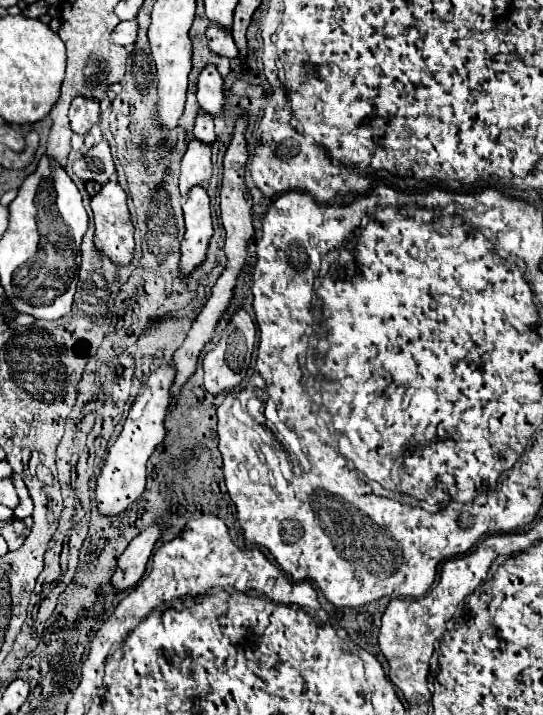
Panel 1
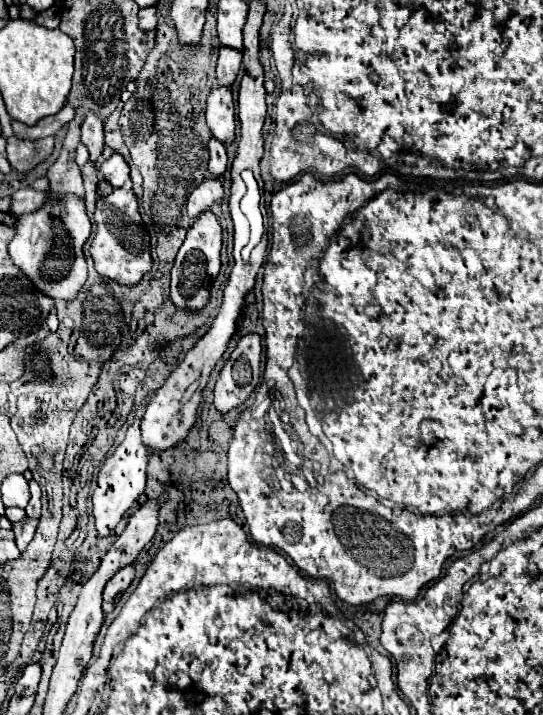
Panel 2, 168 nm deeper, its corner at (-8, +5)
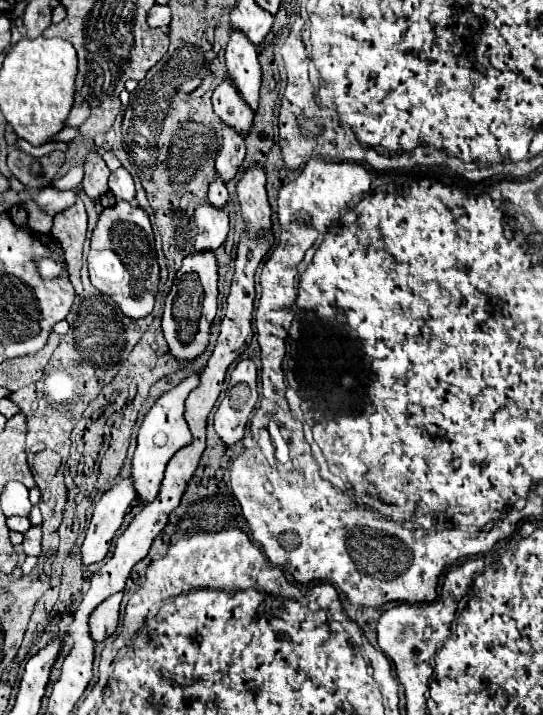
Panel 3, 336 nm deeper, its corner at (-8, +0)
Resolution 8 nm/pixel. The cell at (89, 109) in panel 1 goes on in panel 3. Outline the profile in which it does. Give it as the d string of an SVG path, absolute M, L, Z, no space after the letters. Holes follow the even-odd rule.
M92 149L84 159L84 181L82 181L84 193L94 201L98 201L98 197L108 191L108 175L110 169L106 167L102 155L98 153L98 149Z

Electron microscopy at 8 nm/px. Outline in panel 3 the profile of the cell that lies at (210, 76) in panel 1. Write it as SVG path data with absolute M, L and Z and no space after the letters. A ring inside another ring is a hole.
M222 123L222 139L224 141L222 141L220 155L216 159L216 171L228 183L230 179L236 177L236 173L238 173L242 161L244 161L246 147L244 147L242 135L226 123Z

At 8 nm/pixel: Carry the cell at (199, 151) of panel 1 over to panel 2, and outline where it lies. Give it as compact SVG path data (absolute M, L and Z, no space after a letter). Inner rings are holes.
M210 178L210 180L204 180L190 196L188 196L188 202L186 202L186 210L188 210L188 216L192 220L196 220L202 212L208 212L214 208L214 204L218 200L224 198L224 188L222 188L222 182L218 178Z

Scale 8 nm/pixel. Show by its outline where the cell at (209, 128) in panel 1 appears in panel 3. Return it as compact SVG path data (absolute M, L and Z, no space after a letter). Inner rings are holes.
M216 175L216 179L210 183L208 189L208 201L216 207L226 207L228 203L228 191L226 191L226 183L222 181L220 175Z

